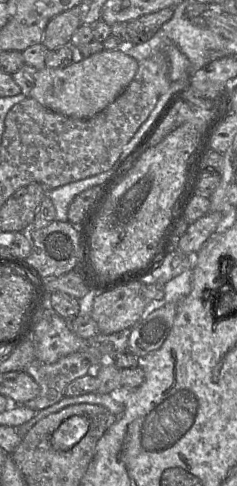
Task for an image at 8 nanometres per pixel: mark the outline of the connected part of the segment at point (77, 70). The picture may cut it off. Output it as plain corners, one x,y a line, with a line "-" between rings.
124,48
103,49
64,68
39,69
29,97
64,116
89,119
105,109
124,91
133,80
138,67
138,61
127,55

